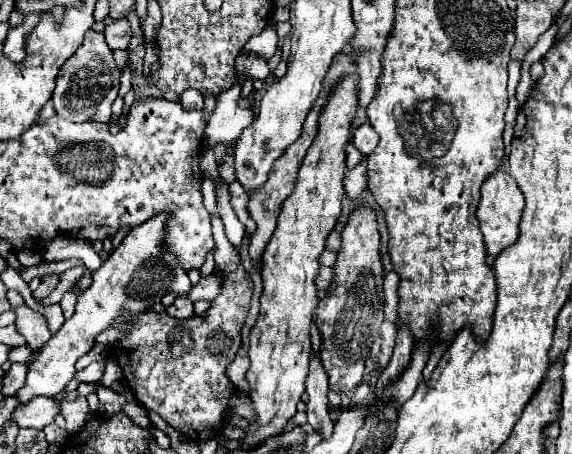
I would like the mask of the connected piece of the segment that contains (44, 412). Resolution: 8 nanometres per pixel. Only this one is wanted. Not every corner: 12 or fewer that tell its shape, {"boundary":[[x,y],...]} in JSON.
{"boundary":[[36,396],[20,406],[18,426],[44,430],[60,414],[60,400]]}

